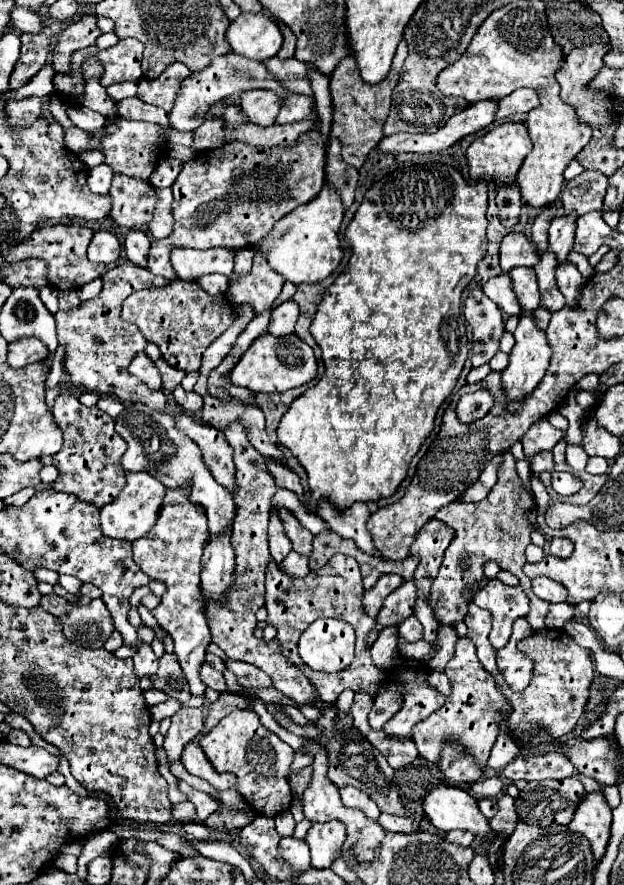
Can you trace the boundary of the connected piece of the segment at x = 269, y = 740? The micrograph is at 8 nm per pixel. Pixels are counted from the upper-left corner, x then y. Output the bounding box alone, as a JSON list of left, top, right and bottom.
[199,709,295,817]

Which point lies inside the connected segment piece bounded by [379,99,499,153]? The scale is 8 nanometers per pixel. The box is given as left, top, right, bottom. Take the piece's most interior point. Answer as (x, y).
(479, 115)

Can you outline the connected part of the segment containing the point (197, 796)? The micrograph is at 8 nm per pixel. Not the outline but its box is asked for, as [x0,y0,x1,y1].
[177,781,219,823]

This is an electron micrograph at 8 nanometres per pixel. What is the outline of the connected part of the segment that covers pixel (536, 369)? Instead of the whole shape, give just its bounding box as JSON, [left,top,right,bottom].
[503,311,551,401]

